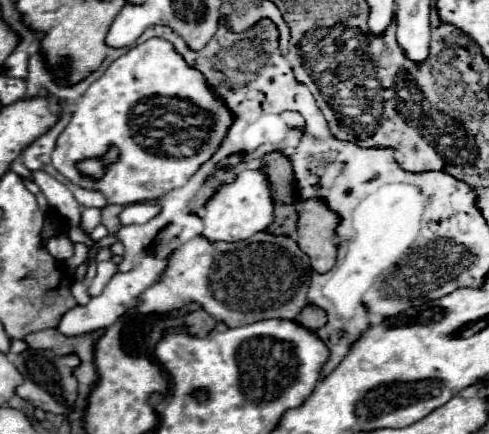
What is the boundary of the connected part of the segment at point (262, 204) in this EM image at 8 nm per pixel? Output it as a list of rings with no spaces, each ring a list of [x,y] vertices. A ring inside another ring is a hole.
[[[241,167],[237,179],[229,183],[229,187],[221,187],[221,191],[217,191],[217,195],[213,195],[213,199],[203,207],[201,211],[201,219],[205,223],[203,235],[213,241],[249,239],[251,235],[267,229],[273,223],[275,219],[273,211],[275,211],[275,201],[271,197],[271,183],[267,171]]]

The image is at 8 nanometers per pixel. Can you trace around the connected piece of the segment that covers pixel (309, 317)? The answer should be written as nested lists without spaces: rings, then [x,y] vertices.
[[[307,305],[305,311],[301,311],[301,315],[297,317],[297,321],[309,329],[321,329],[323,325],[327,325],[327,313],[315,305]]]

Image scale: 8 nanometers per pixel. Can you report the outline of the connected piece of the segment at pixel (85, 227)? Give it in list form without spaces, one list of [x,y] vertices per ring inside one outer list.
[[[85,209],[85,211],[83,211],[83,217],[81,217],[79,229],[81,229],[83,233],[91,233],[91,231],[99,225],[99,221],[101,221],[99,209]]]

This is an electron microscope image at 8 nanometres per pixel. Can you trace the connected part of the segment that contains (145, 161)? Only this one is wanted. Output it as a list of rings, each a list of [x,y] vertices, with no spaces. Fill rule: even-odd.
[[[149,39],[141,45],[135,45],[123,57],[113,61],[109,69],[103,73],[103,77],[99,77],[85,91],[81,101],[77,101],[69,125],[61,133],[61,139],[57,139],[57,147],[53,151],[53,165],[69,181],[85,189],[95,189],[105,193],[109,203],[133,205],[133,203],[153,201],[163,197],[171,189],[185,185],[195,175],[195,171],[205,161],[209,161],[213,153],[221,147],[233,123],[235,123],[235,113],[227,107],[217,89],[209,85],[207,77],[199,69],[191,67],[169,41]],[[111,143],[117,145],[121,151],[119,161],[109,167],[107,175],[101,181],[81,179],[77,175],[75,161],[103,155]]]

